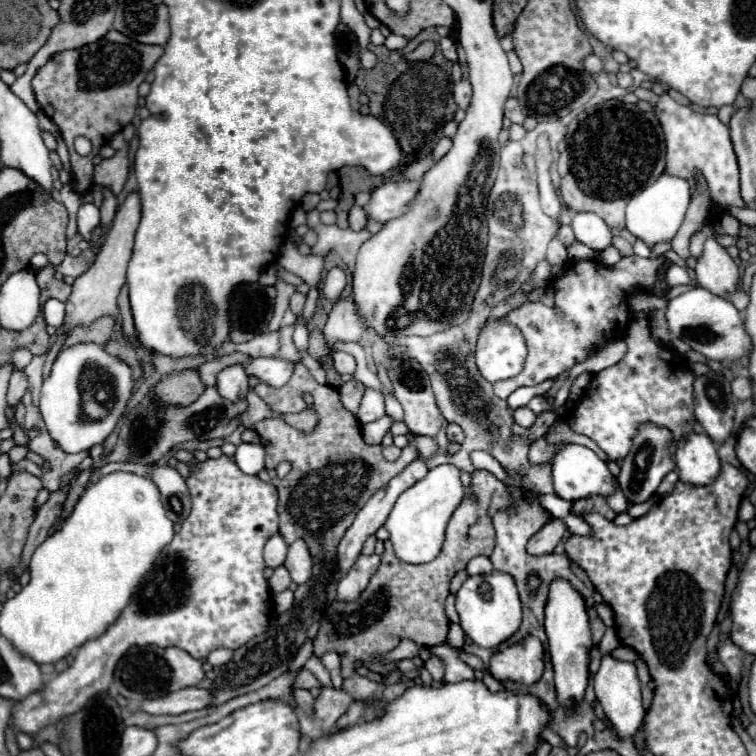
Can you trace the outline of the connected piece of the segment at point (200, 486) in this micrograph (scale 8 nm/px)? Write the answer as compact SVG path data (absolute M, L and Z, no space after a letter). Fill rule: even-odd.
M225 454L217 460L205 460L197 464L197 468L191 468L187 486L193 500L191 514L181 524L181 532L175 534L173 542L163 548L157 560L159 564L149 574L139 596L133 596L131 604L123 610L123 616L99 640L89 640L83 644L83 648L77 650L71 668L49 678L43 690L29 694L15 706L11 714L11 726L15 730L23 734L37 734L39 730L83 710L89 700L109 690L115 666L131 646L177 646L203 660L215 648L239 648L265 632L271 618L271 594L263 576L263 546L271 536L279 532L275 486L259 480L257 476L243 474L233 458L227 458Z

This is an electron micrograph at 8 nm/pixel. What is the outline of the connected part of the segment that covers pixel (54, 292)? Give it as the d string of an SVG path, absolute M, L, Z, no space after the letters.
M51 264L35 272L37 284L39 284L39 288L41 288L41 300L43 300L43 302L47 302L49 298L67 300L69 294L71 294L71 286L65 284L63 280L59 280L59 278L55 276L55 272L57 272L57 270L55 270L55 266L51 266Z

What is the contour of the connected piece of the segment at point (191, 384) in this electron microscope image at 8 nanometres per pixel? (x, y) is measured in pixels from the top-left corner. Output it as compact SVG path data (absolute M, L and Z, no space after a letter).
M185 370L185 372L175 372L169 378L161 380L153 388L153 394L163 404L187 406L187 404L193 404L205 392L205 388L207 386L201 382L195 370Z

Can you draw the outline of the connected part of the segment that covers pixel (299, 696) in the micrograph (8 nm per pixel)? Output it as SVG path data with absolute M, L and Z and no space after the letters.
M293 688L293 698L295 698L295 702L297 702L305 712L311 712L311 710L313 710L313 696L309 694L309 690Z

